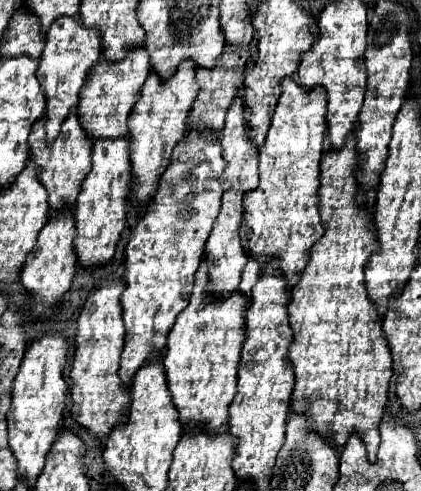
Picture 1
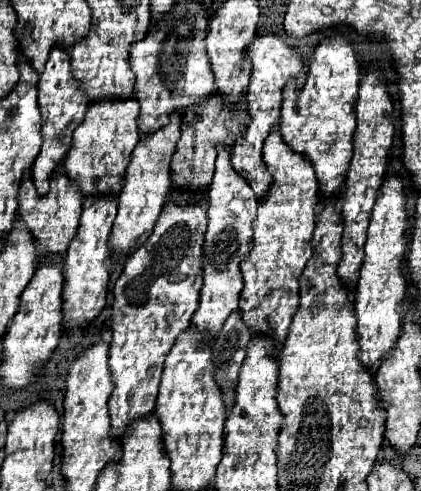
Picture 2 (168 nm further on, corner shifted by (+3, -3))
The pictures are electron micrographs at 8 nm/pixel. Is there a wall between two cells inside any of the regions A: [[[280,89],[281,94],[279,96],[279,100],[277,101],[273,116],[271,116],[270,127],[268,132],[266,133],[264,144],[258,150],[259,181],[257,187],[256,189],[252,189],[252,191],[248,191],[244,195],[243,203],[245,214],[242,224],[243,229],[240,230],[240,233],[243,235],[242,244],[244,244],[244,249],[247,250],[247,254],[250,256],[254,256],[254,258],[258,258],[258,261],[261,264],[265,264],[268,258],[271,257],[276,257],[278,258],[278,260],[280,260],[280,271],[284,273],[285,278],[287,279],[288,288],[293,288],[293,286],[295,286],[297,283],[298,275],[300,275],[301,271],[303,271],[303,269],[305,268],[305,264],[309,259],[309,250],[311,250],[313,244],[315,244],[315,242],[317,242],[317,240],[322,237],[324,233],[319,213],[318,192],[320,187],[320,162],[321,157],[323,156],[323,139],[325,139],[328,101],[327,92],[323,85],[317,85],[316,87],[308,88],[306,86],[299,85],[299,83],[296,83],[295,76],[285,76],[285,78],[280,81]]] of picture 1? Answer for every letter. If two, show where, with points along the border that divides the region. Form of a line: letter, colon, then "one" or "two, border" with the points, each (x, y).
A: one

